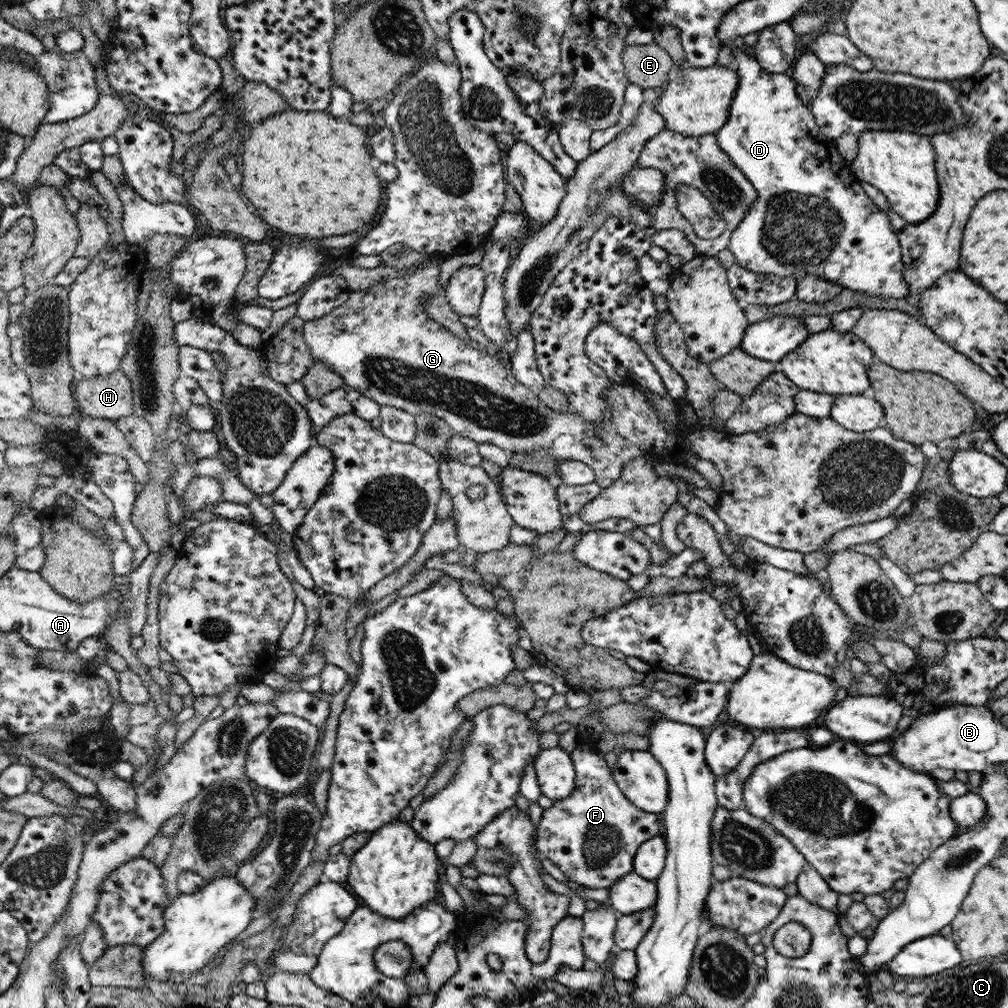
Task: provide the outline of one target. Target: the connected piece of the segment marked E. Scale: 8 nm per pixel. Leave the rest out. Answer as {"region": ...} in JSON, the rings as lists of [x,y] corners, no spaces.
{"region":[[[655,42],[626,45],[621,57],[630,84],[643,89],[664,87],[675,71],[668,50]]]}

